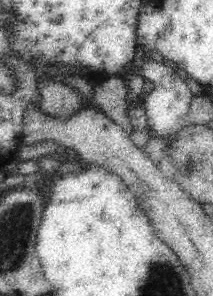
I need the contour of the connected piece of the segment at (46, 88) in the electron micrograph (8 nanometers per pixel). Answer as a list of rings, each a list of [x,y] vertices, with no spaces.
[[[41,77],[36,85],[39,86],[39,109],[46,116],[68,118],[82,108],[82,99],[68,85],[53,79]]]

